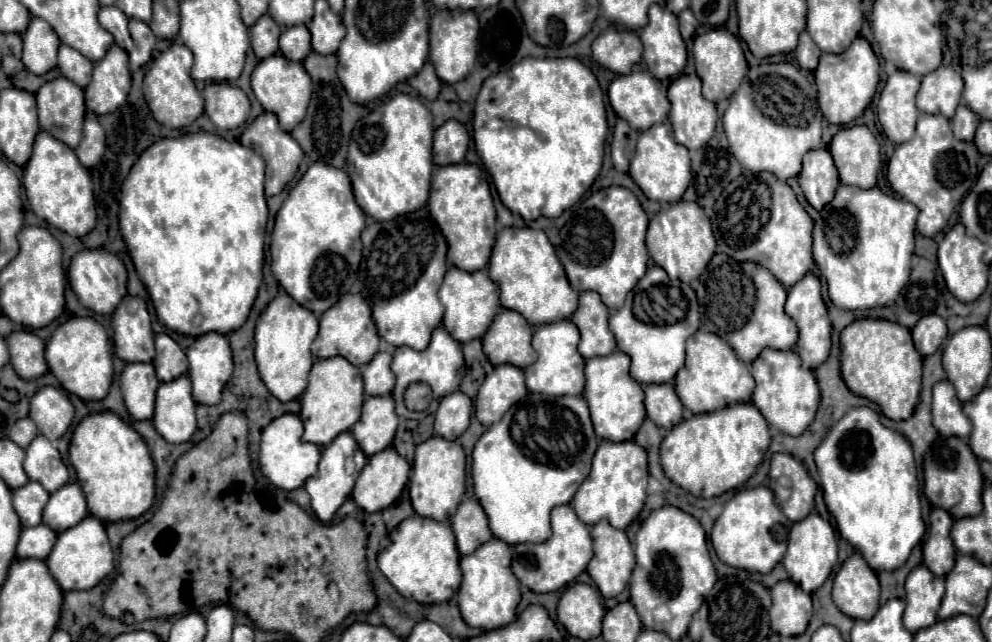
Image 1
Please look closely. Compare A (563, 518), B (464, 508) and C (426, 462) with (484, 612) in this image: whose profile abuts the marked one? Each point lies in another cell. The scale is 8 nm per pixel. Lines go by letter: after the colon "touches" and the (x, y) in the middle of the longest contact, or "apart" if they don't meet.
A: touches (512, 570)
B: touches (477, 547)
C: apart

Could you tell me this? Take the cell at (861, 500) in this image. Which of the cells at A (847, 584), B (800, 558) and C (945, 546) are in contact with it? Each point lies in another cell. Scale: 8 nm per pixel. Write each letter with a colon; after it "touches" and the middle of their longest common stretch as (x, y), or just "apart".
A: touches (866, 560)
B: touches (834, 527)
C: touches (924, 533)

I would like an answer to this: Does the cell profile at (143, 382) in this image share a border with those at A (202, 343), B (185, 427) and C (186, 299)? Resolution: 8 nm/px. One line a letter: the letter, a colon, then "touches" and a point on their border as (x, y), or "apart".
A: apart
B: touches (154, 401)
C: apart

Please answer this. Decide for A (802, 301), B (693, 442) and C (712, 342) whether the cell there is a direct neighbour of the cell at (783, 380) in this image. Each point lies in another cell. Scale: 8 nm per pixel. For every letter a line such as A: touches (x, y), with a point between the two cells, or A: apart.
A: touches (801, 361)
B: touches (762, 416)
C: touches (754, 381)

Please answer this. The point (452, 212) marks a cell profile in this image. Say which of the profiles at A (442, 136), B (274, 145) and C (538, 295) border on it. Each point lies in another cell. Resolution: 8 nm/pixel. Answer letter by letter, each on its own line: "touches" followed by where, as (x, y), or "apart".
A: touches (449, 163)
B: apart
C: touches (492, 248)

